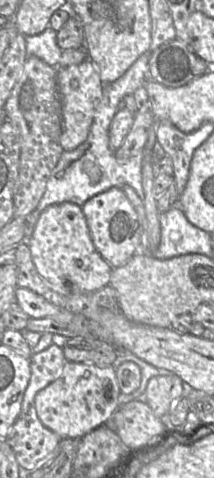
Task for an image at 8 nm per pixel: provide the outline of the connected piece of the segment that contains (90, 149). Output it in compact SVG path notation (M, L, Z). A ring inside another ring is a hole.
M148 51L142 54L119 79L110 84L104 85L102 99L96 109L87 139L76 149L72 151L64 151L62 153L56 167L52 171L50 178L48 179L46 190L38 206L33 212L26 216L26 233L24 234L23 242L27 242L27 244L29 244L29 239L33 234L34 228L41 213L51 205L60 204L63 202L73 202L79 206L82 206L91 197L112 187L121 188L124 185L131 186L141 199L144 198L142 175L144 150L143 153L136 154L135 156L131 156L126 159L118 159L115 155L116 150L113 150L110 146L109 128L116 111L119 109L121 100L126 95L131 95L138 88L145 86L145 83L148 80L150 52L151 51Z

